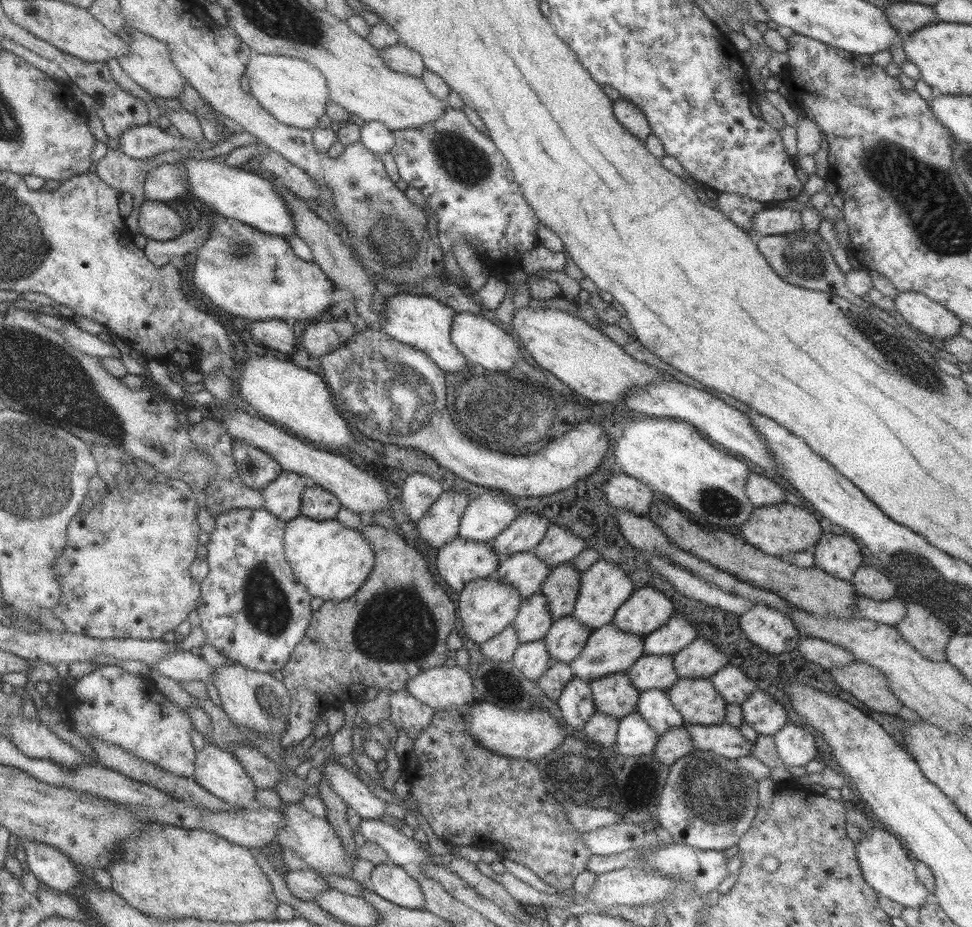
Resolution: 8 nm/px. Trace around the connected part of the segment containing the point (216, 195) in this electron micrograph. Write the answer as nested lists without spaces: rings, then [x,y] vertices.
[[[211,155],[204,160],[184,158],[178,162],[184,163],[186,167],[184,179],[188,181],[190,197],[196,197],[204,203],[208,207],[208,213],[233,218],[262,232],[285,238],[296,234],[294,217],[286,202],[270,183],[270,178],[248,172],[240,166],[232,167],[219,161],[215,162]]]

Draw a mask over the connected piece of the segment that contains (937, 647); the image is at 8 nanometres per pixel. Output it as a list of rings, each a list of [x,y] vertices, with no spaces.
[[[906,602],[906,613],[895,627],[922,656],[933,661],[947,660],[946,647],[955,633],[920,604]]]

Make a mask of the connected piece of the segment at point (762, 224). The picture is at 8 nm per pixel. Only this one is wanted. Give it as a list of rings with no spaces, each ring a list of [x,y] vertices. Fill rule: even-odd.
[[[770,208],[758,212],[752,220],[750,235],[756,234],[755,239],[766,235],[786,234],[801,230],[802,215],[800,211],[788,208]]]

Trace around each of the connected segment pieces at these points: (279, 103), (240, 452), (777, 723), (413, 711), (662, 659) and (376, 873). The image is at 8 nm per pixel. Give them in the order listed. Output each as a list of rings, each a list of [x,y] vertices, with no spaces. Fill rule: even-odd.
[[[253,53],[247,63],[245,76],[248,78],[252,96],[276,120],[311,131],[318,127],[318,120],[324,116],[330,98],[326,77],[320,69],[298,58]]]
[[[234,441],[233,444],[238,475],[249,488],[262,491],[283,472],[281,465],[266,452],[241,441]]]
[[[756,690],[742,704],[744,720],[760,734],[774,736],[790,720],[782,703],[764,690]]]
[[[406,689],[390,695],[390,720],[398,730],[406,730],[410,738],[415,739],[422,728],[432,722],[435,710],[410,695]]]
[[[642,655],[628,670],[631,684],[638,691],[668,690],[679,679],[674,658],[668,655]]]
[[[391,862],[375,865],[369,887],[381,898],[403,908],[420,910],[425,905],[418,882],[404,867]]]

